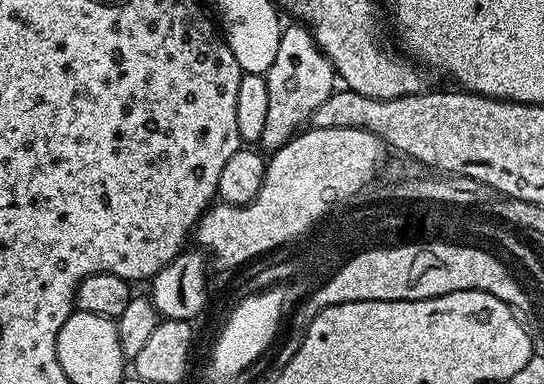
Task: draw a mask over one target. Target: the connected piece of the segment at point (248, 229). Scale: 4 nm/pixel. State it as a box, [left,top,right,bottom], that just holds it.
[192,126,383,265]

